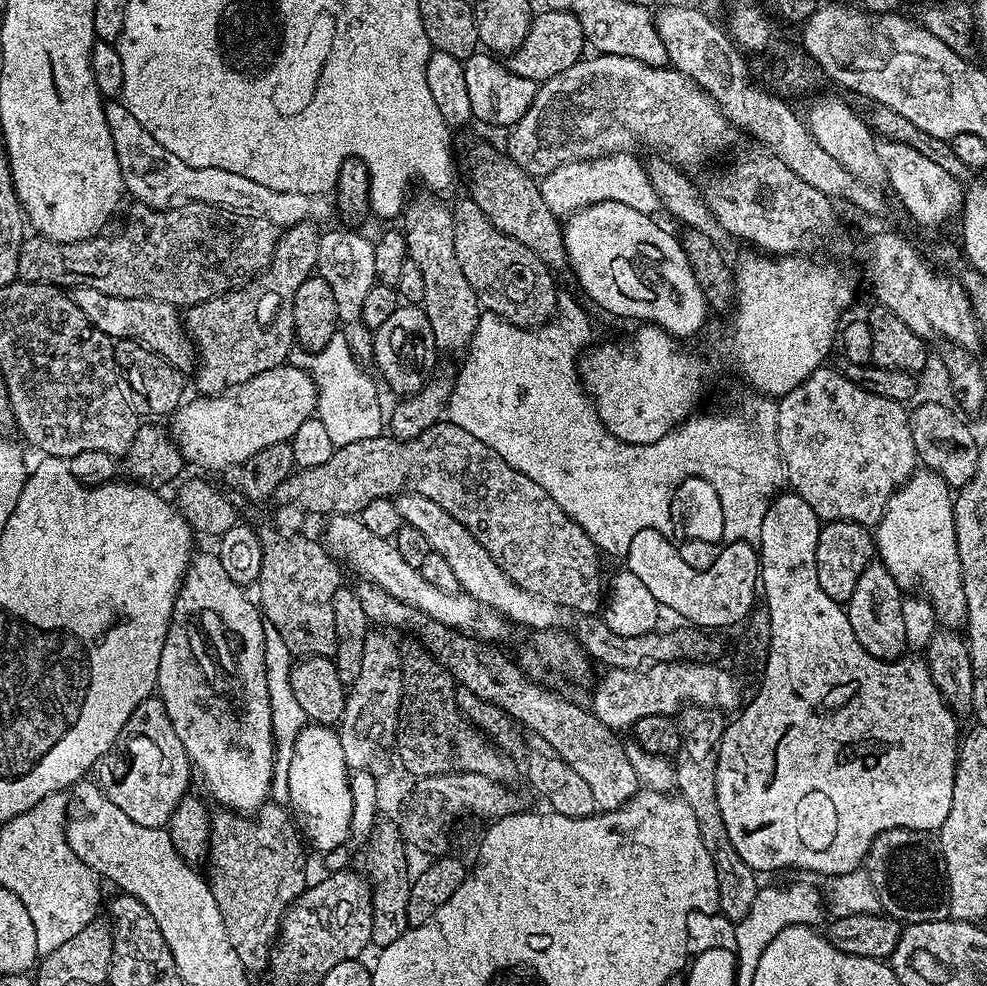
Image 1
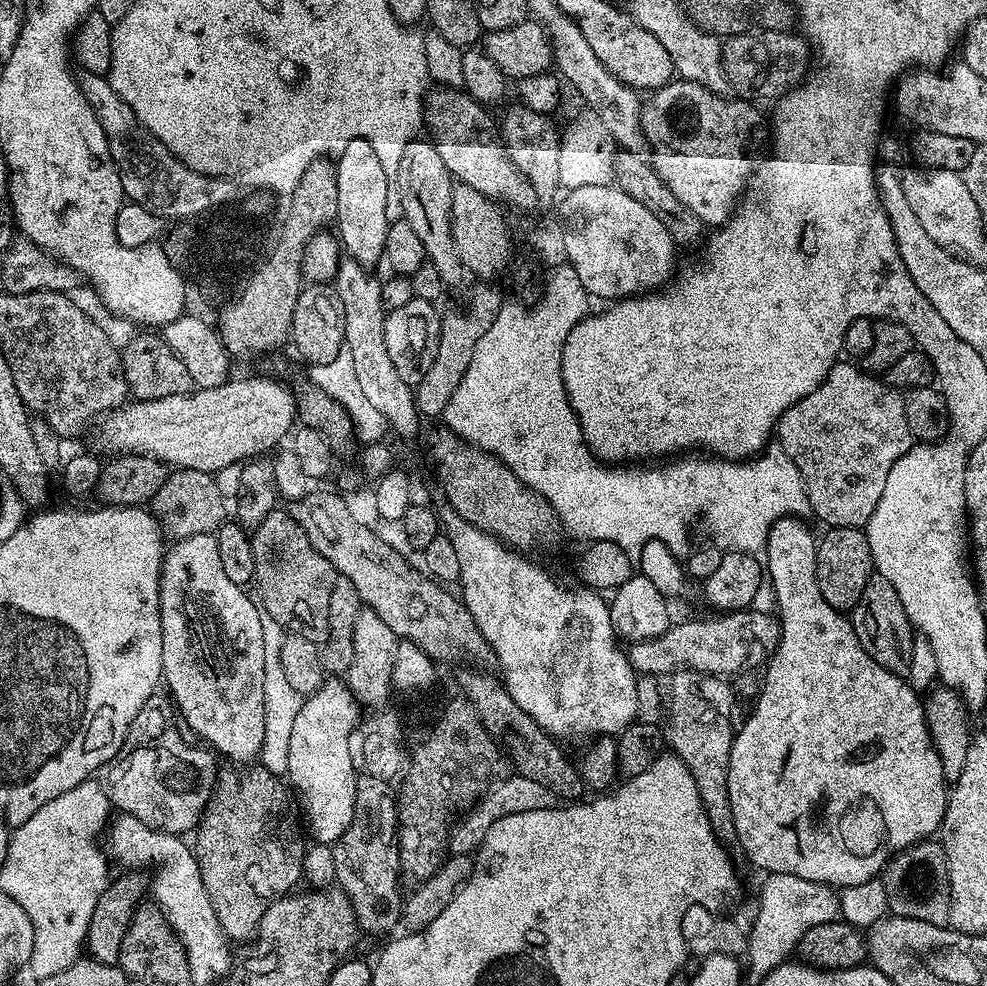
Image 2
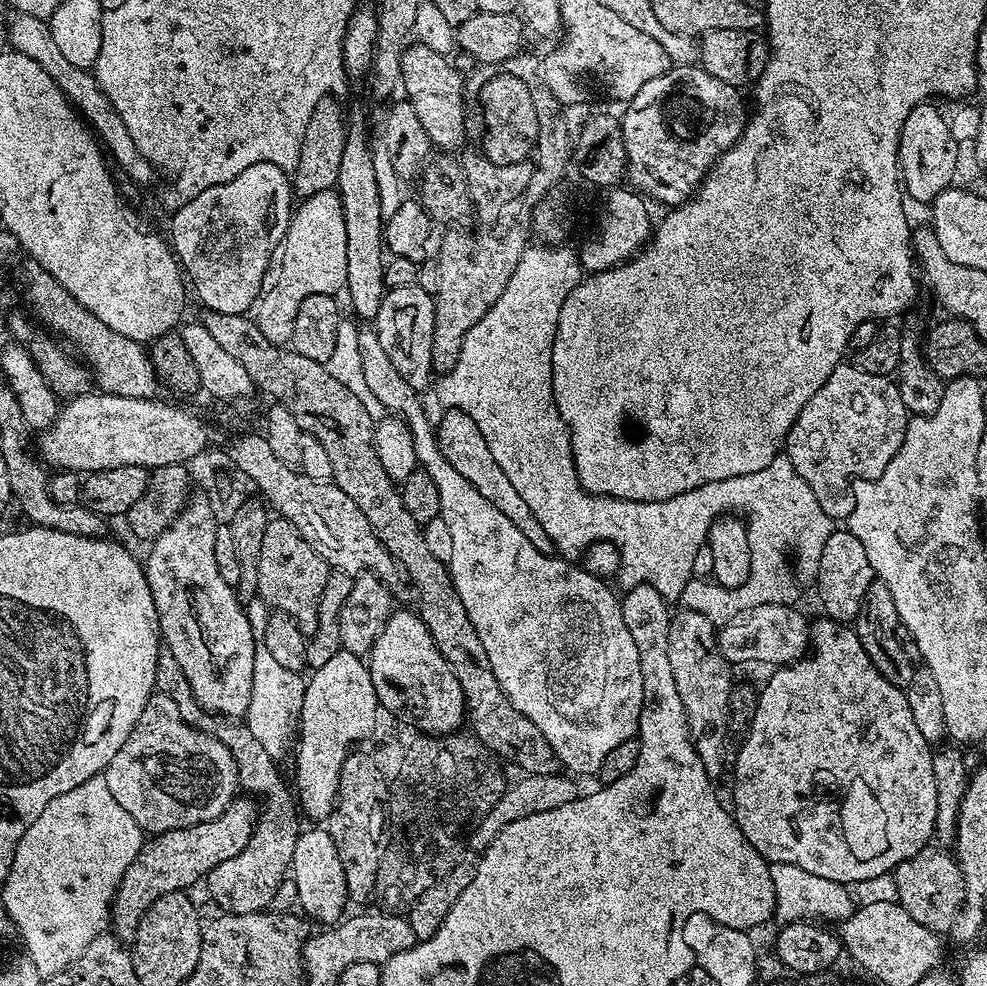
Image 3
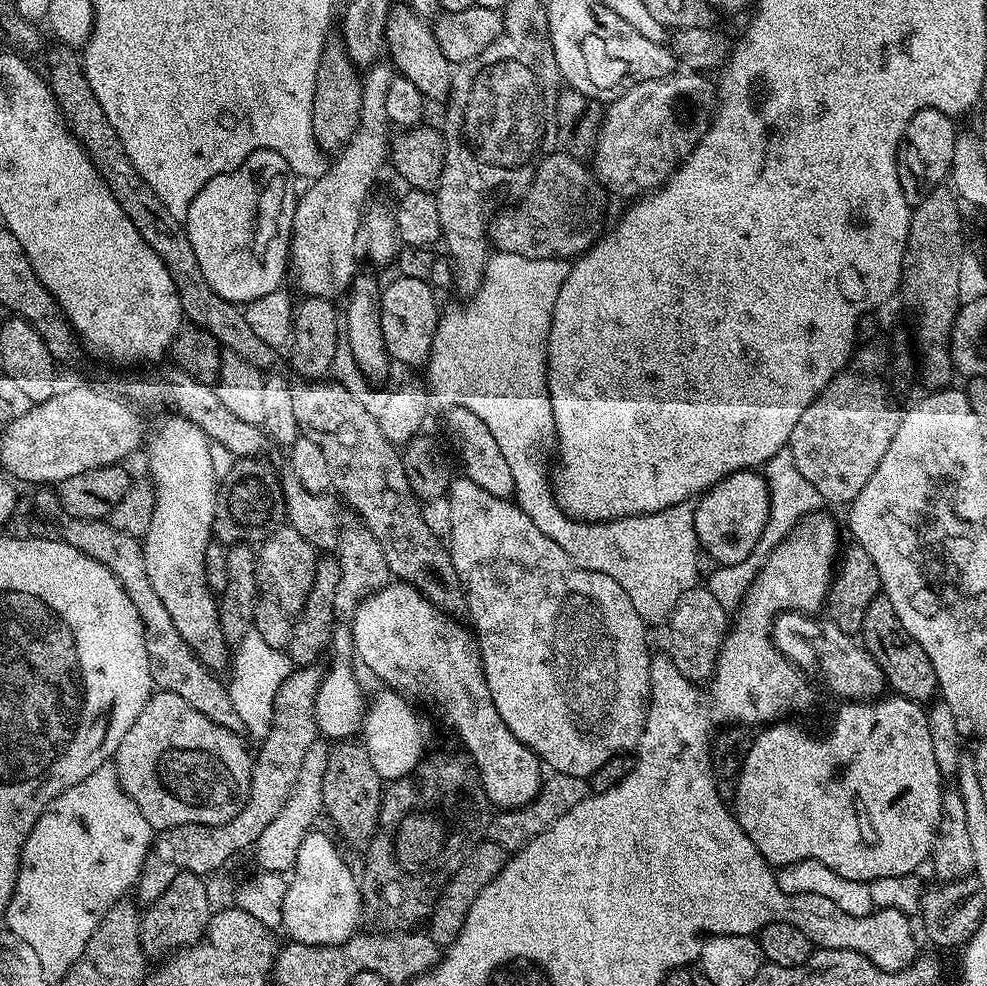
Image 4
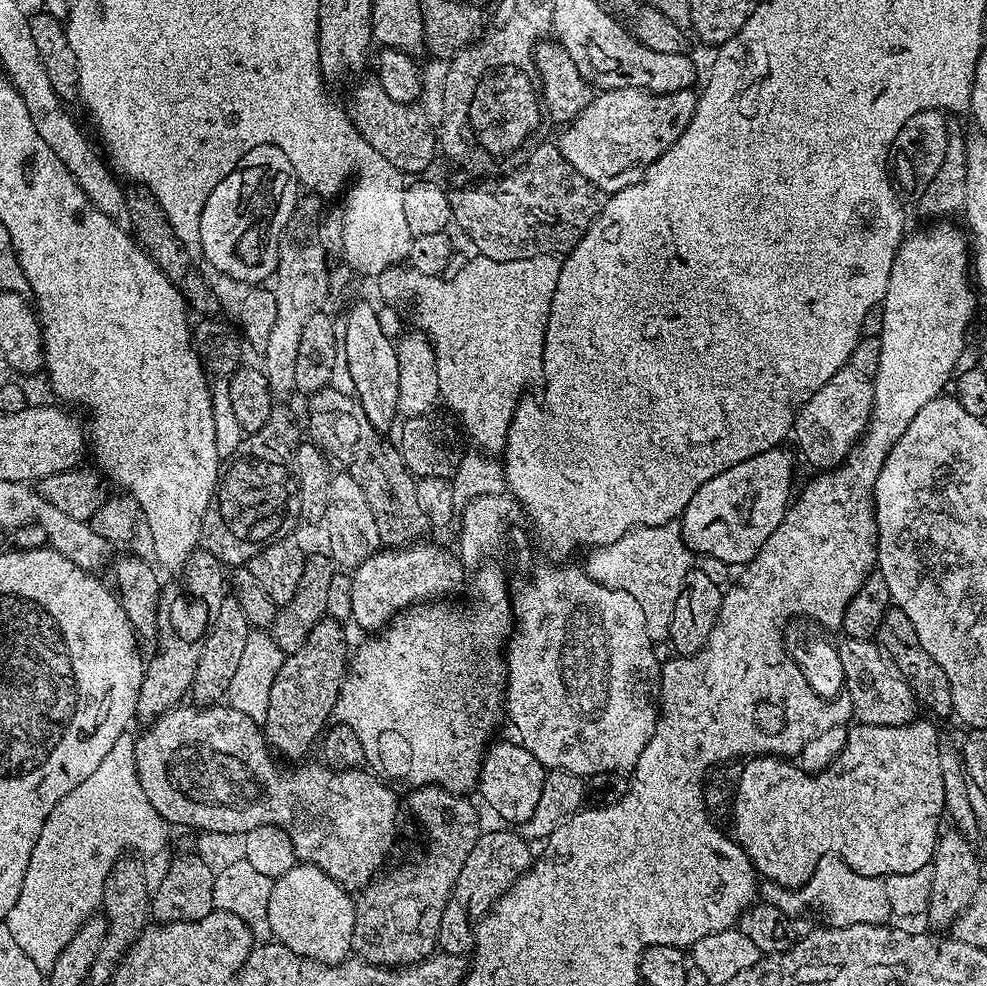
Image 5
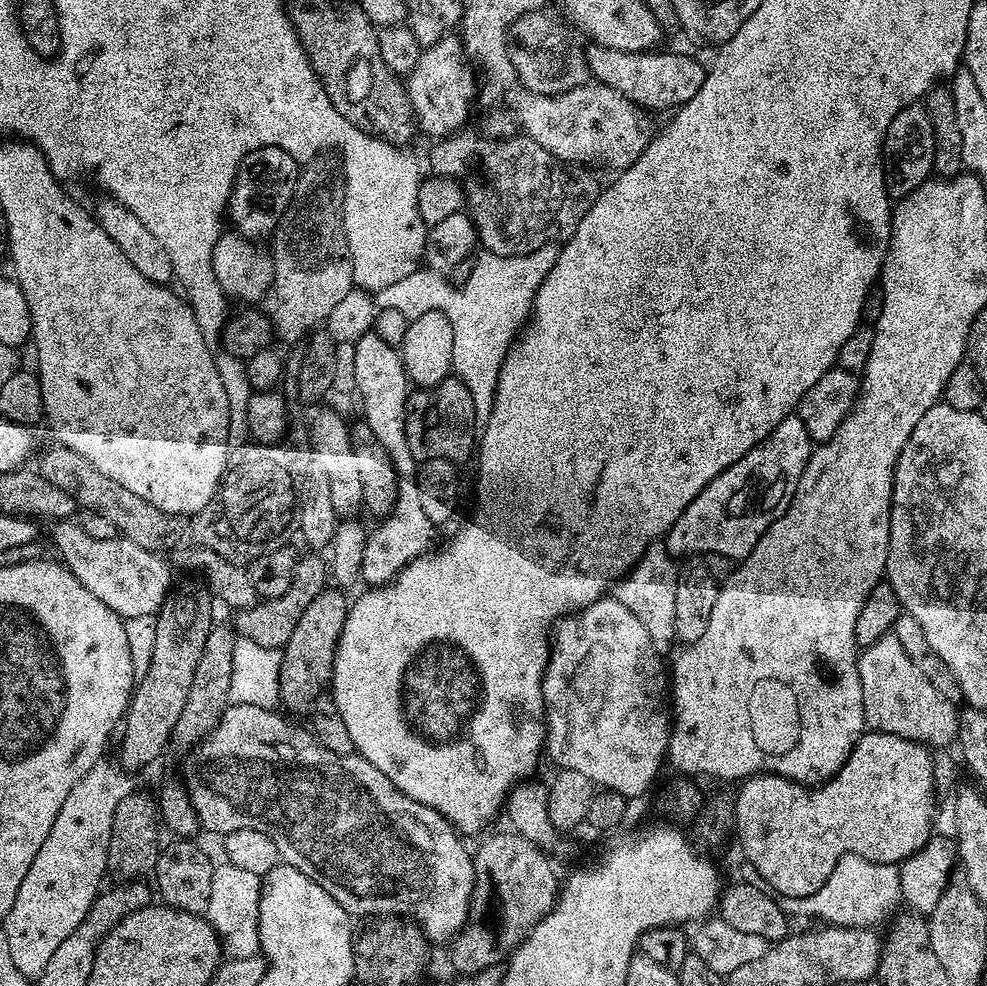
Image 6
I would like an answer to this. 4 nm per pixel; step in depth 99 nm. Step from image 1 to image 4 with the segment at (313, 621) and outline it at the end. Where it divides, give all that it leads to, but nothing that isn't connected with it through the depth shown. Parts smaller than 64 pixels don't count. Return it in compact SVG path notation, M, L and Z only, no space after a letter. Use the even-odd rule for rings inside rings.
M291 526L275 528L259 541L256 554L256 582L259 591L267 599L278 602L289 614L299 614L306 606L306 598L314 586L316 577L317 549L298 530Z

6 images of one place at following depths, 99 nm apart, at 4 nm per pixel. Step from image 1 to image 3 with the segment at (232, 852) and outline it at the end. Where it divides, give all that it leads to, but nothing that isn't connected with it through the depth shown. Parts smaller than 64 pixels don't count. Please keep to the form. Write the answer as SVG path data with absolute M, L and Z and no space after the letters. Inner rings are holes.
M162 654L158 658L155 691L161 696L170 698L170 702L178 706L178 715L182 718L182 722L186 722L194 730L218 738L218 742L222 742L222 746L230 750L238 770L239 787L243 791L245 788L248 791L245 793L262 801L256 829L246 850L242 850L242 854L237 854L227 862L214 866L214 870L210 870L207 874L206 884L208 883L208 892L212 895L213 902L225 913L254 914L265 911L271 905L279 884L289 875L294 858L294 846L302 831L293 789L289 785L289 789L284 785L284 780L276 769L277 757L266 754L265 748L258 743L258 738L250 734L247 723L230 716L208 712L203 708L198 698L194 698L194 690L190 690L190 684L186 682L182 668L178 666L178 662L174 662L172 656Z

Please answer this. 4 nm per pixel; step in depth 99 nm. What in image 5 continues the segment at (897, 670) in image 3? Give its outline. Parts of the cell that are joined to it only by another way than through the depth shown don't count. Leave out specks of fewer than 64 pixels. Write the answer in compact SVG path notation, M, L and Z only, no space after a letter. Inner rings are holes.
M889 607L882 618L882 624L878 626L874 640L880 645L881 651L892 660L892 665L899 670L900 677L909 684L917 701L933 712L931 713L933 717L953 715L954 698L950 694L950 682L946 678L946 670L942 670L942 666L938 666L938 662L934 662L930 654L926 654L922 642L918 642L918 630L914 630L914 622L906 618L901 608Z

